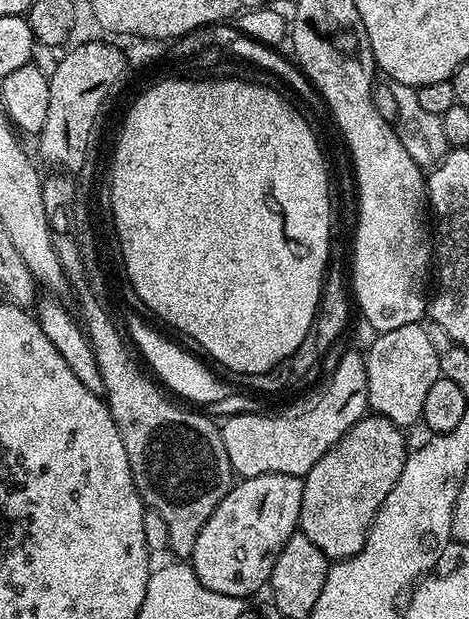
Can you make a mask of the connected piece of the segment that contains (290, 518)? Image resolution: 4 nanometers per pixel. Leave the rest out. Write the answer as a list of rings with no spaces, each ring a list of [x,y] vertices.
[[[267,473],[237,480],[222,499],[222,503],[218,503],[214,515],[206,519],[206,527],[198,531],[198,543],[194,543],[190,564],[200,582],[210,587],[210,591],[241,599],[248,599],[251,593],[258,592],[263,585],[265,588],[269,584],[272,568],[282,547],[297,532],[303,486],[301,478],[285,473]]]

